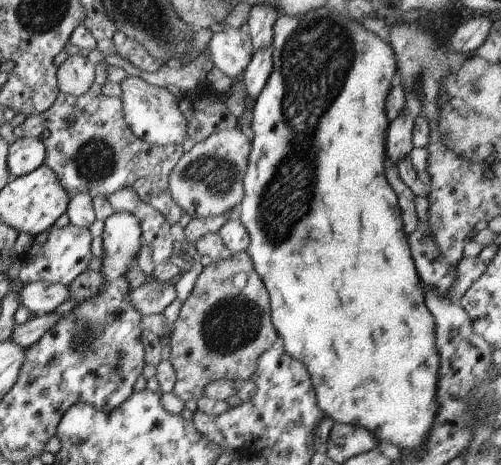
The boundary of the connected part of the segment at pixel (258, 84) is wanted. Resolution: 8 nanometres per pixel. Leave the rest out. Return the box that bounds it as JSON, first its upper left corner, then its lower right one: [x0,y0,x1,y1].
[242,45,273,99]

